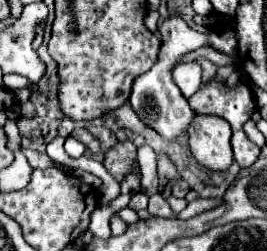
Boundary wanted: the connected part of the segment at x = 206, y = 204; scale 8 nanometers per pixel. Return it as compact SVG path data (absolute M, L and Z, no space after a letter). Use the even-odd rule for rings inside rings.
M198 198L198 200L188 202L186 210L182 210L182 212L178 214L178 218L180 218L180 220L188 220L188 218L192 218L194 214L200 214L200 212L212 210L212 208L220 206L220 204L222 204L222 198Z

